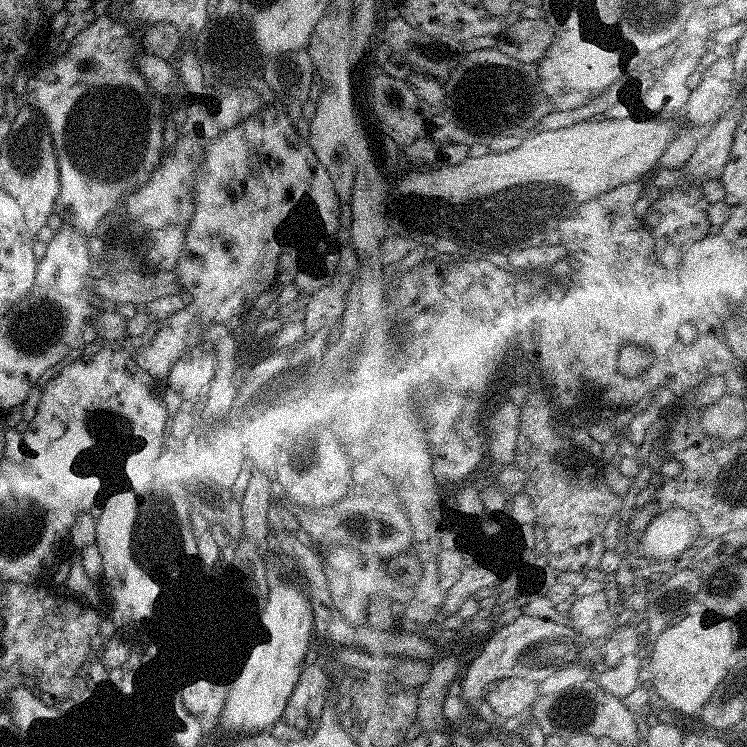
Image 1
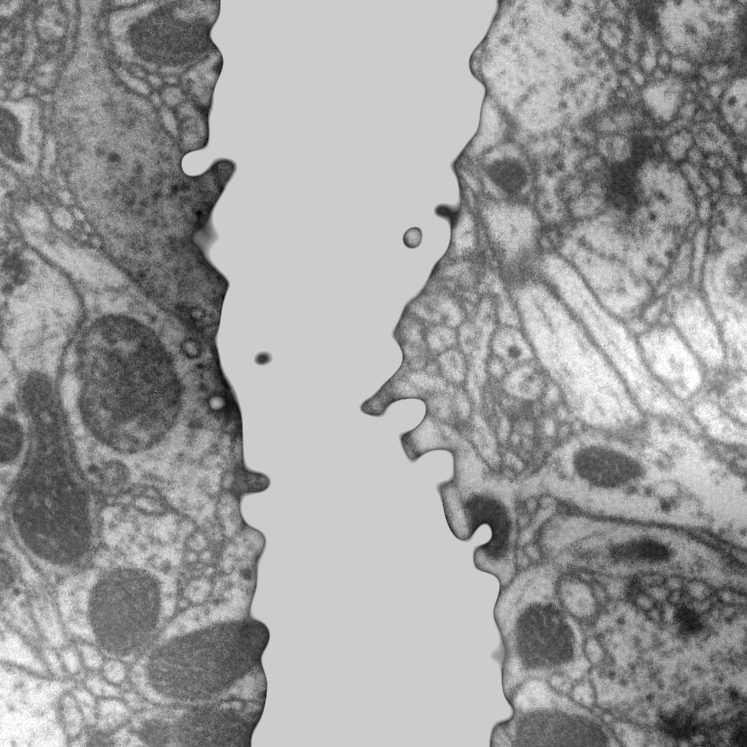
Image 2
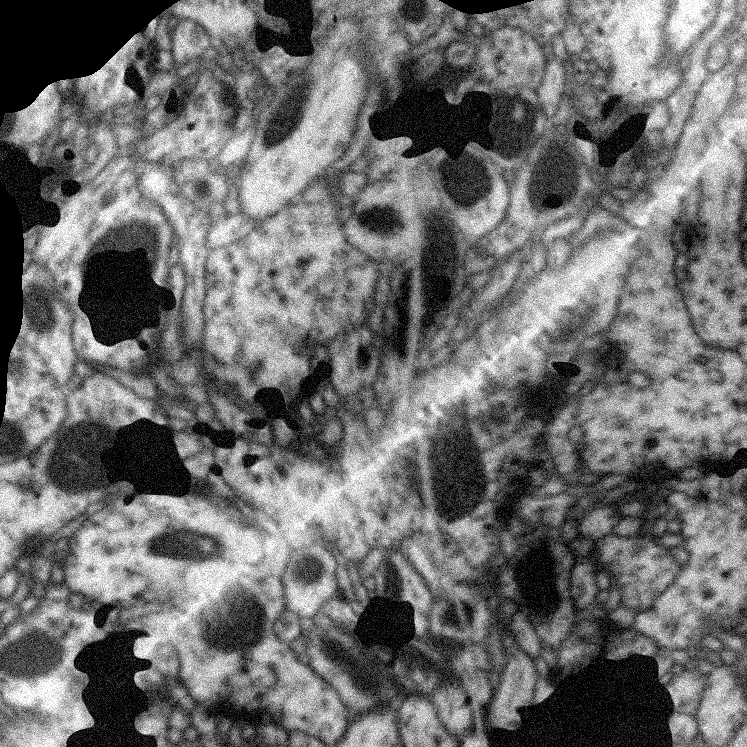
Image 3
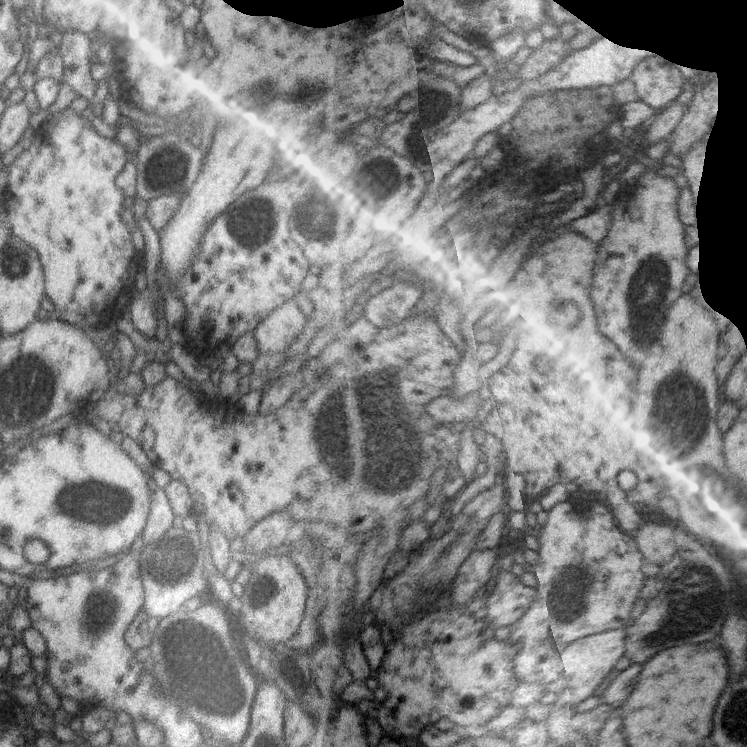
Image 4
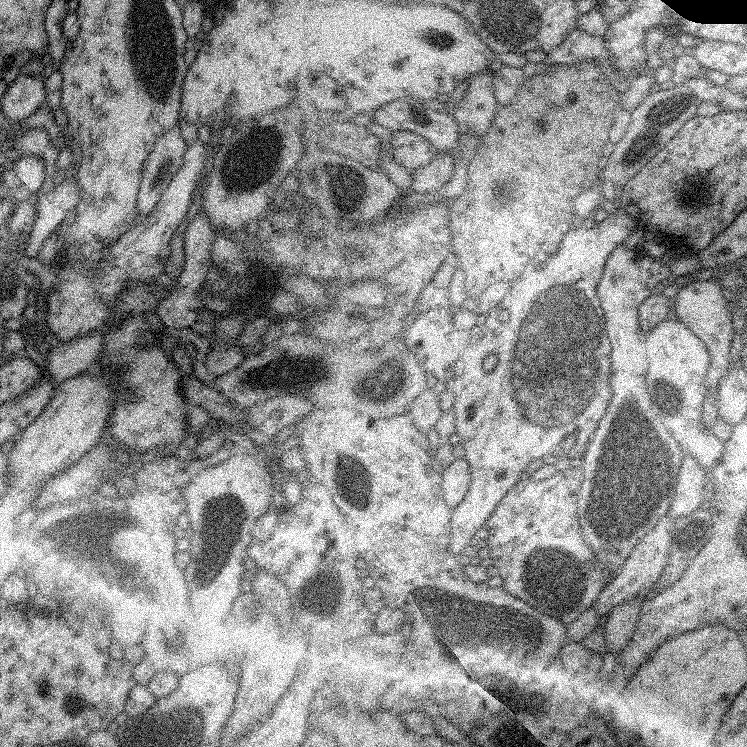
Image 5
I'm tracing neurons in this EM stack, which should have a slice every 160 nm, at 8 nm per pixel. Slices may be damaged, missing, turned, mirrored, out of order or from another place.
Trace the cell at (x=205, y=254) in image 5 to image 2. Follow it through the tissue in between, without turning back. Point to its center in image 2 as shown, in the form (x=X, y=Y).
(x=509, y=345)

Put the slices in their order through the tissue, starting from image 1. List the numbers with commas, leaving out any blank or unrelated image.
1, 3, 4, 2, 5

